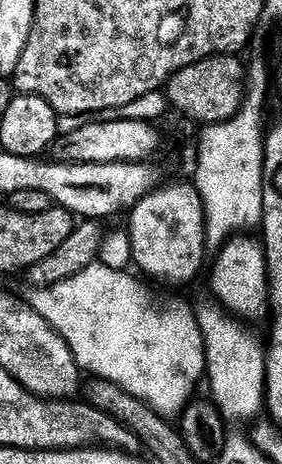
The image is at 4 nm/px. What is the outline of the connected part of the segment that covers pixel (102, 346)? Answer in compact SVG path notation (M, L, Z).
M94 261L82 266L75 277L46 290L39 310L67 341L82 372L119 385L173 421L189 406L193 390L207 375L197 311L181 303L153 307L144 285L129 274Z

